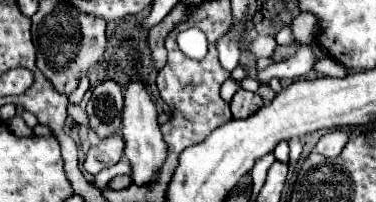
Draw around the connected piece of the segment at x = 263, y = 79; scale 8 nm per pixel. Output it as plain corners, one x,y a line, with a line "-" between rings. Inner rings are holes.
303,45
291,59
281,61
281,63
275,63
275,65
263,69
263,71
257,75
257,81
259,81
259,83
269,83
273,77
279,77
279,79
303,77
307,71
313,69
313,63
315,63
313,53
309,51
307,45

